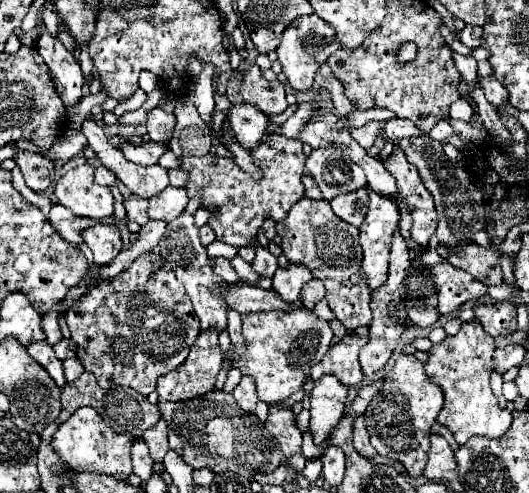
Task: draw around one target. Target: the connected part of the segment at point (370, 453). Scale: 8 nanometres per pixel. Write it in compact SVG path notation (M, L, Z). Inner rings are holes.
M359 416L357 422L355 422L355 430L353 430L353 448L355 448L363 458L375 458L375 456L377 456L377 450L371 446L369 434L367 434L367 430L365 430L363 424L365 424L365 422L363 422L363 416Z

